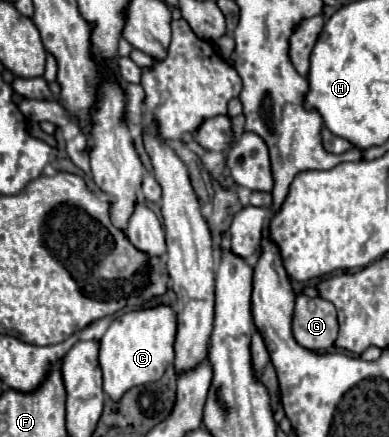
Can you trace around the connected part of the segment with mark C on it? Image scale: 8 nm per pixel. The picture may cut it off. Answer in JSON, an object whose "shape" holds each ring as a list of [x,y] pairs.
{"shape":[[[167,304],[133,310],[117,316],[101,338],[99,364],[103,370],[103,390],[109,398],[119,400],[131,386],[155,382],[173,362],[173,340],[177,332],[175,312]]]}

